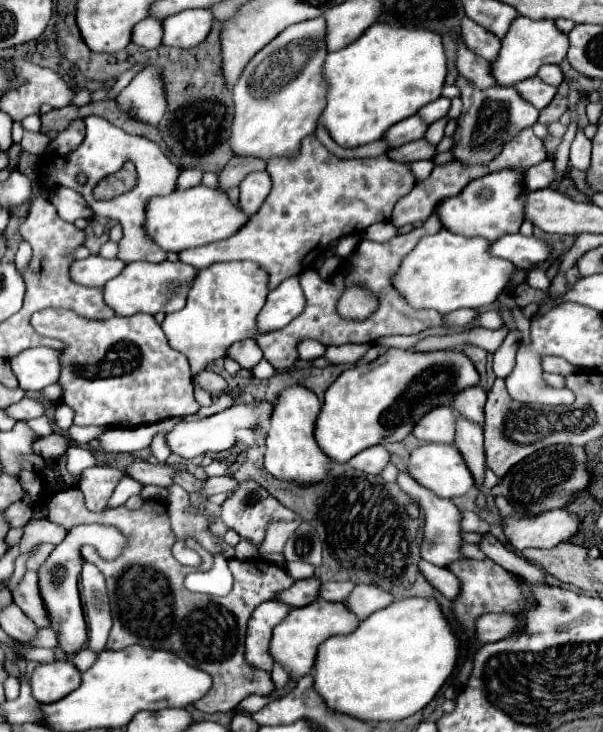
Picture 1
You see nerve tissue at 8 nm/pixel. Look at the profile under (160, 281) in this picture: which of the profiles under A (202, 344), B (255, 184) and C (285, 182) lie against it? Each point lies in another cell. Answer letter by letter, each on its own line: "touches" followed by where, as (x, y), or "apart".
A: touches (187, 295)
B: apart
C: touches (189, 263)

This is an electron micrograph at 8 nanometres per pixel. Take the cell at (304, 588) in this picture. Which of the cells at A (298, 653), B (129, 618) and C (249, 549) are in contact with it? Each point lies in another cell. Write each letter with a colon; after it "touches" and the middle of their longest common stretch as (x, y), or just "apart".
A: touches (305, 605)
B: touches (284, 589)
C: apart

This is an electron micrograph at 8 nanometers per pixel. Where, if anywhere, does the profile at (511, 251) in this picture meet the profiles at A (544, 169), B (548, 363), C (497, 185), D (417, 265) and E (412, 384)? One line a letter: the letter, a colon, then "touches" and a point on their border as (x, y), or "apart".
A: apart
B: apart
C: touches (504, 235)
D: touches (500, 257)
E: apart

